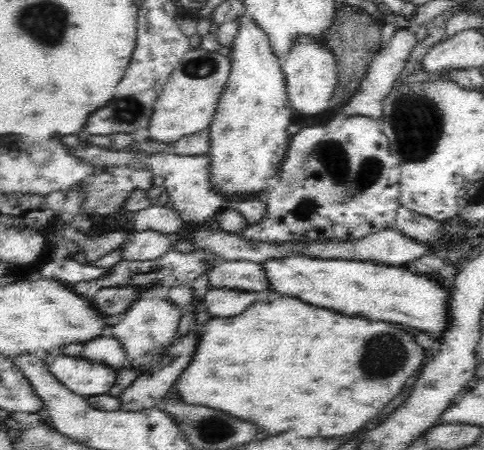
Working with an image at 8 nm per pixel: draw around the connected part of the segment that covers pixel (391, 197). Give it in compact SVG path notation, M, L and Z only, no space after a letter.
M352 115L347 116L345 123L341 123L337 129L329 131L328 123L320 125L309 125L303 127L301 131L291 136L290 144L285 154L283 165L281 168L281 176L278 185L267 193L259 193L257 199L263 199L266 202L266 216L257 223L249 224L248 228L240 231L240 236L251 241L260 241L273 244L294 243L293 241L302 241L303 243L312 243L311 241L348 241L361 239L365 235L377 233L382 229L389 229L397 226L396 218L397 211L401 207L400 202L400 187L399 187L399 166L398 160L394 158L394 154L390 151L390 143L388 137L383 133L383 122L373 119L367 115Z

